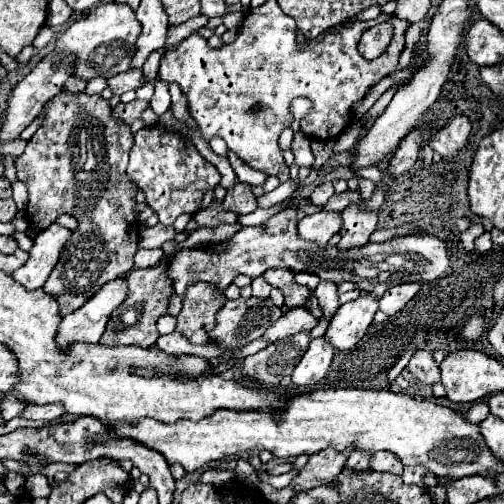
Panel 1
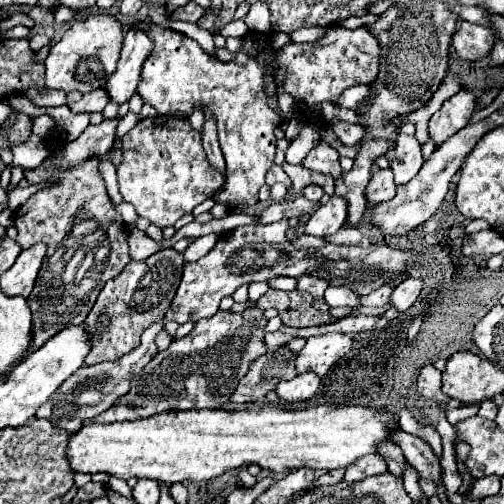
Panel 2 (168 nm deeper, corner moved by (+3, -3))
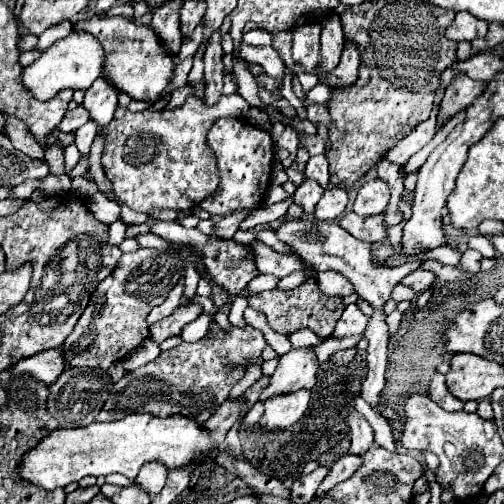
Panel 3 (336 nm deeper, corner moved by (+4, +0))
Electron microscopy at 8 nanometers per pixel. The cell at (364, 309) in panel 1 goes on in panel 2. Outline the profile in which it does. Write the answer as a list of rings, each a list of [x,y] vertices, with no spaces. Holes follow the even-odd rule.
[[[341,332],[307,338],[307,344],[297,354],[297,360],[295,360],[297,374],[311,370],[319,378],[323,378],[329,372],[329,368],[351,350],[351,344],[353,344],[351,336]]]

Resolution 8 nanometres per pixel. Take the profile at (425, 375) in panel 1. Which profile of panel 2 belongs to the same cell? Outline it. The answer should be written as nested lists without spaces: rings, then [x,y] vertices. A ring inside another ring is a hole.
[[[431,364],[425,366],[425,368],[421,368],[419,378],[417,378],[417,390],[419,390],[419,394],[425,396],[425,398],[433,398],[433,400],[437,400],[437,402],[449,404],[451,398],[441,392],[441,384],[439,384],[441,378],[439,378],[439,374],[441,374],[441,372],[439,372],[435,366],[431,366]]]

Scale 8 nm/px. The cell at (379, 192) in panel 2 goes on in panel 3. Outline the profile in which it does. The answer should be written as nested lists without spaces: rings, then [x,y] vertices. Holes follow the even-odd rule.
[[[376,177],[360,187],[358,197],[354,201],[354,211],[358,215],[376,215],[386,209],[388,201],[390,201],[390,187],[380,177]]]

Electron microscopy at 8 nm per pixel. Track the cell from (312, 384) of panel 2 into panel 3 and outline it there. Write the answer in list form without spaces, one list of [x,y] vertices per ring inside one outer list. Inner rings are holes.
[[[300,389],[296,393],[282,393],[280,397],[270,397],[264,405],[264,417],[260,419],[258,427],[264,431],[282,431],[294,425],[310,403],[310,389]]]

